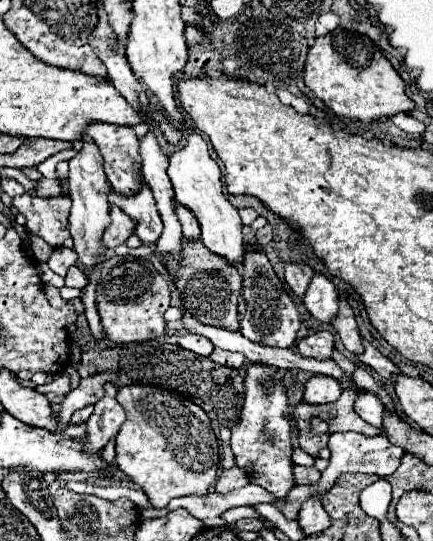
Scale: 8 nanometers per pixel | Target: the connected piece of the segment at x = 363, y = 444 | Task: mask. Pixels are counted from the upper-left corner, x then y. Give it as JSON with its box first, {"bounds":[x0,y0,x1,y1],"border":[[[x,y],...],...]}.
{"bounds":[283,432,405,520],"border":[[[331,432],[329,434],[329,450],[331,450],[331,458],[329,458],[329,466],[323,470],[323,478],[313,484],[313,486],[295,486],[291,490],[291,496],[287,500],[283,500],[283,512],[285,512],[285,518],[287,520],[295,520],[299,510],[301,510],[301,504],[307,500],[307,498],[317,498],[321,500],[329,490],[331,486],[337,482],[339,474],[345,474],[345,472],[365,472],[365,474],[377,474],[381,478],[393,474],[401,462],[401,456],[405,454],[399,446],[393,446],[387,436],[375,436],[375,438],[367,438],[363,434],[357,434],[357,432]]]}

